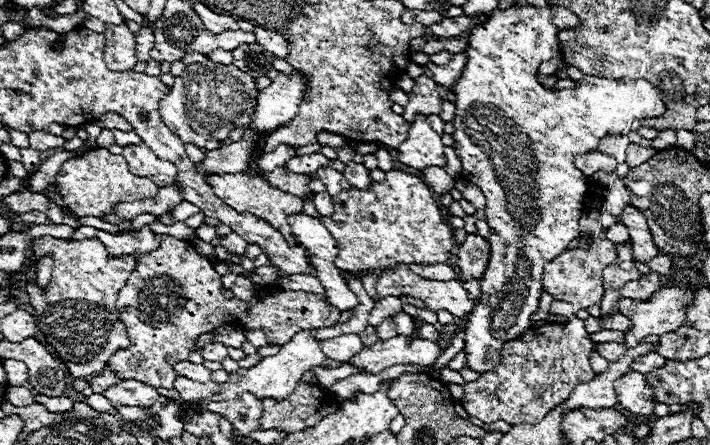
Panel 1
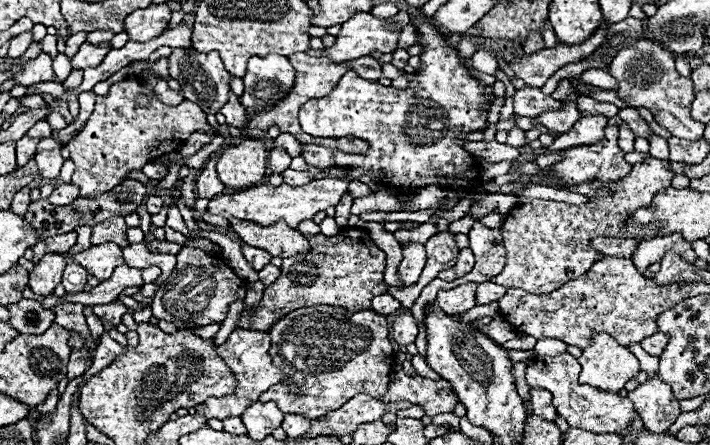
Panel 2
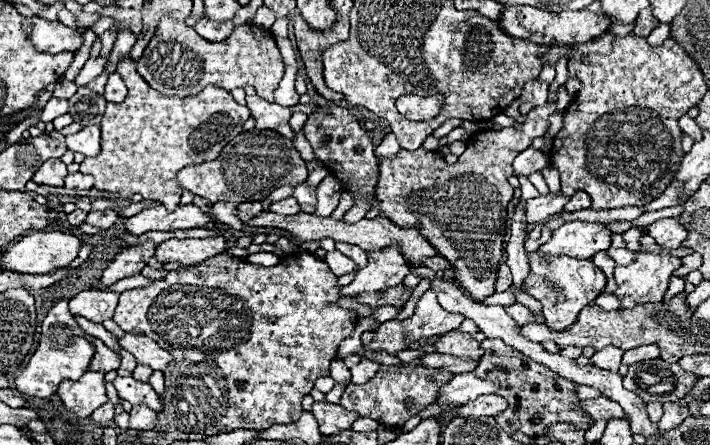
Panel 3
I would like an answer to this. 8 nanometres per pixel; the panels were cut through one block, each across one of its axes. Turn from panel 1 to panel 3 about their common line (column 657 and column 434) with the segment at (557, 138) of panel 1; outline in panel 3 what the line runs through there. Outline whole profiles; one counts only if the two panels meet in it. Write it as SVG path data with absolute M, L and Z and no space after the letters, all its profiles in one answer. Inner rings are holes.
M440 92L430 96L418 96L418 94L404 94L396 100L398 112L414 122L424 122L440 114L444 106L444 98Z

